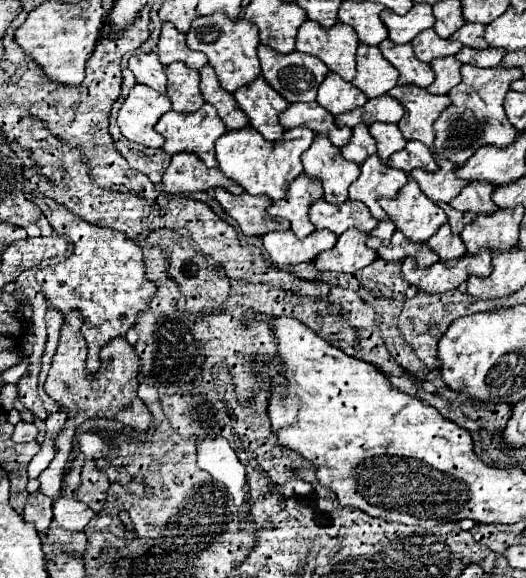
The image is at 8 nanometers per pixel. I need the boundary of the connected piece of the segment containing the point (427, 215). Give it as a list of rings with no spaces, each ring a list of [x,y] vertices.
[[[408,176],[406,186],[394,200],[380,198],[380,206],[396,224],[396,230],[406,234],[406,238],[416,244],[426,242],[442,224],[446,224],[444,210],[422,194],[412,176]]]

